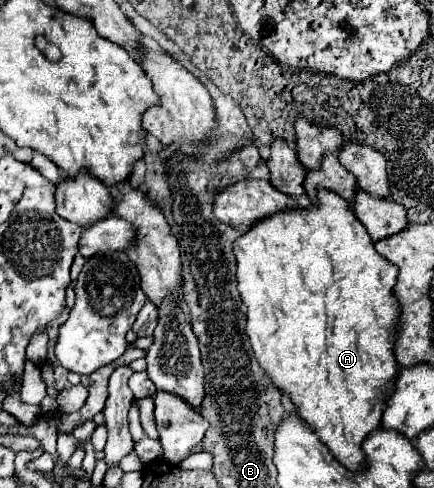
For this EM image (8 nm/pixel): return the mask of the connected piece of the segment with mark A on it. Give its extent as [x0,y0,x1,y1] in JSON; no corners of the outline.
[234,190,400,472]

